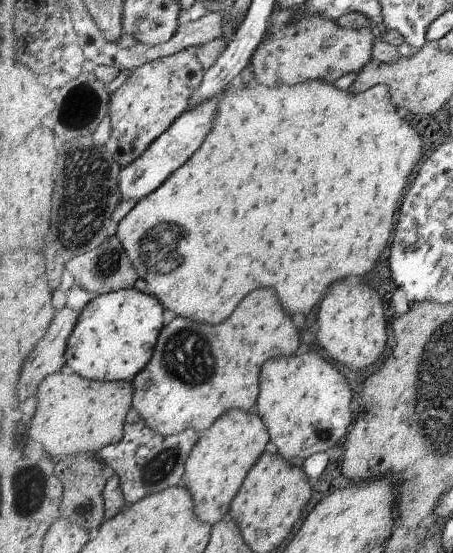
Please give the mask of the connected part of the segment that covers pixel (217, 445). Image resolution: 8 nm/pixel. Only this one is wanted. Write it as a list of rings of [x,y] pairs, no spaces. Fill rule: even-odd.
[[[231,410],[202,436],[187,461],[183,486],[194,496],[198,516],[202,520],[209,520],[211,524],[217,524],[225,518],[225,514],[229,514],[233,500],[238,497],[251,469],[261,458],[269,436],[262,418],[243,410]],[[221,508],[225,508],[225,512],[221,516],[213,516],[215,510]]]

